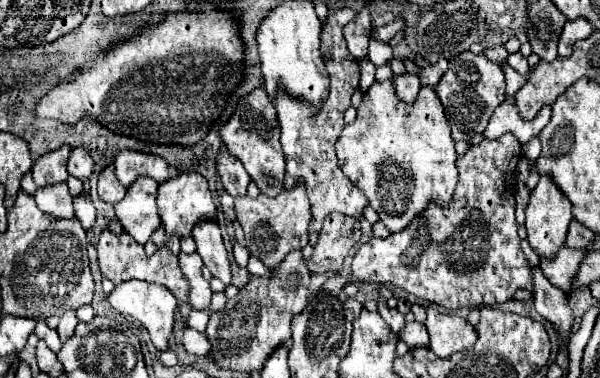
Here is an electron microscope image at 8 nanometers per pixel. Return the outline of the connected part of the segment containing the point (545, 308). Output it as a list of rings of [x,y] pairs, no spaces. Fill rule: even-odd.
[[[533,268],[533,282],[535,282],[533,296],[535,296],[537,312],[557,328],[557,332],[561,334],[561,338],[567,344],[569,342],[567,336],[571,334],[575,316],[573,316],[573,310],[569,308],[565,292],[561,292],[553,284],[549,284],[549,280],[543,276],[541,268]]]

